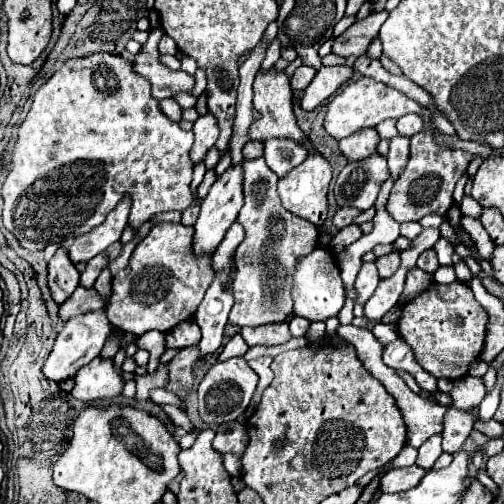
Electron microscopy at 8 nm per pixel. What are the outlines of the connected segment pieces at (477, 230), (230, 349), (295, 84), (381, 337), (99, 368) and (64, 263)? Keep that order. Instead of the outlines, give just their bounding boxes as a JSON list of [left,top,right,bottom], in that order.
[[462,216,494,260],[218,332,249,361],[290,64,316,90],[372,322,398,344],[70,358,122,402],[48,248,80,304]]

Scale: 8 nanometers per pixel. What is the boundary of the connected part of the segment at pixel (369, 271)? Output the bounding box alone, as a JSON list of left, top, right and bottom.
[354,262,380,304]

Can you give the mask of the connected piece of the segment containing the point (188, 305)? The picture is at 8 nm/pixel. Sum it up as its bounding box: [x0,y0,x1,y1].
[106,222,214,336]

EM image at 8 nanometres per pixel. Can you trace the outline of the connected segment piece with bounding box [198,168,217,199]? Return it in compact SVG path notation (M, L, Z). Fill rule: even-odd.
M213 168L206 171L204 179L198 188L198 198L203 199L207 195L213 183L216 181L217 176L214 170L215 169Z

